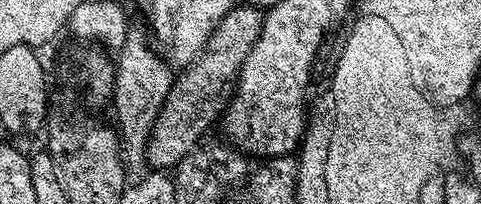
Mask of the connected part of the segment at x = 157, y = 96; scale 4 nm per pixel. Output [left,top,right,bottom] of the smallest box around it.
[110,29,174,172]

